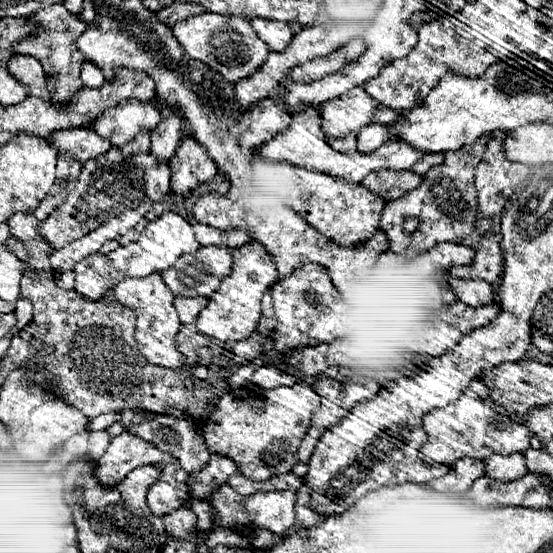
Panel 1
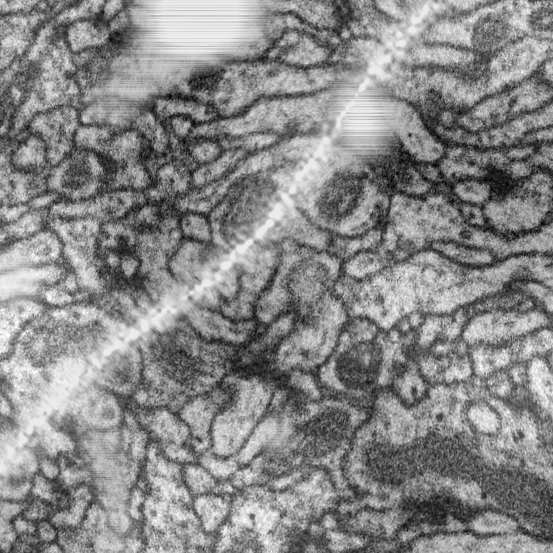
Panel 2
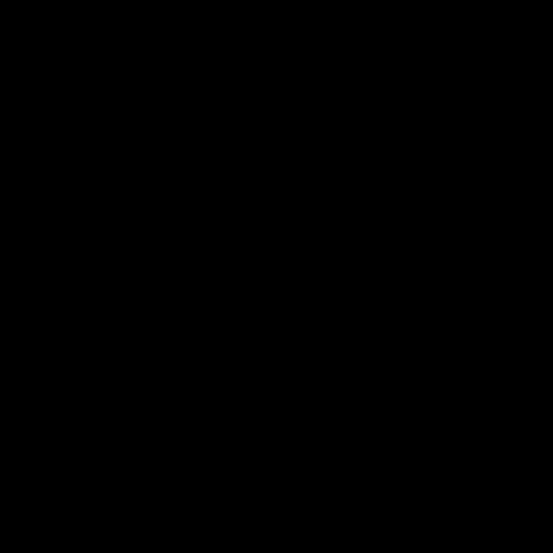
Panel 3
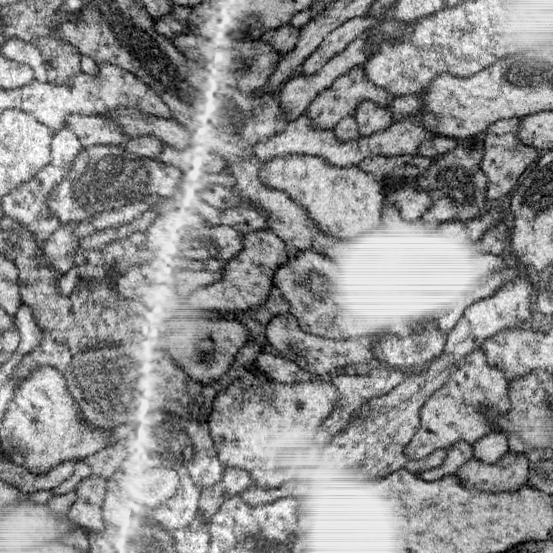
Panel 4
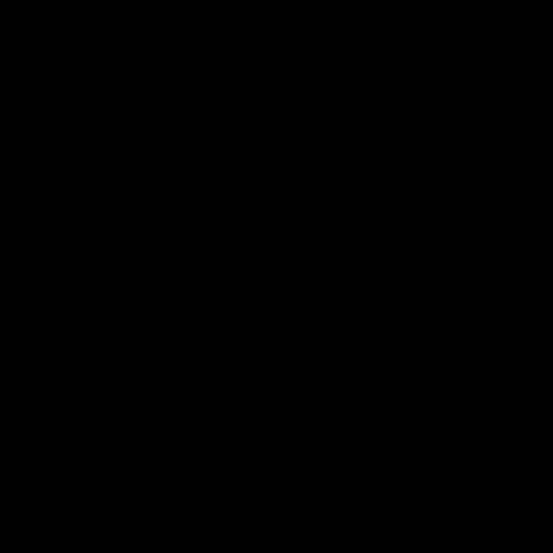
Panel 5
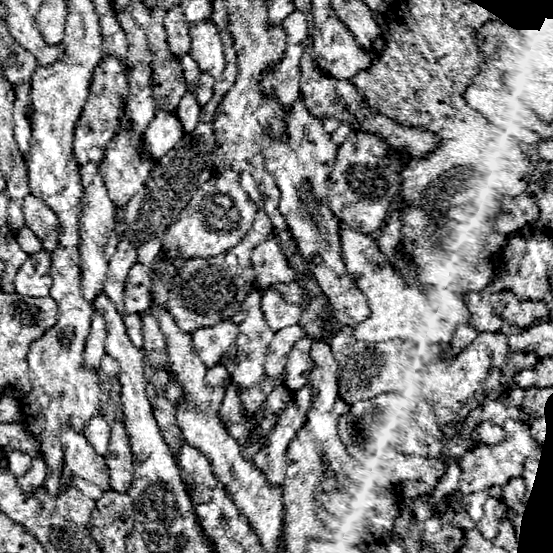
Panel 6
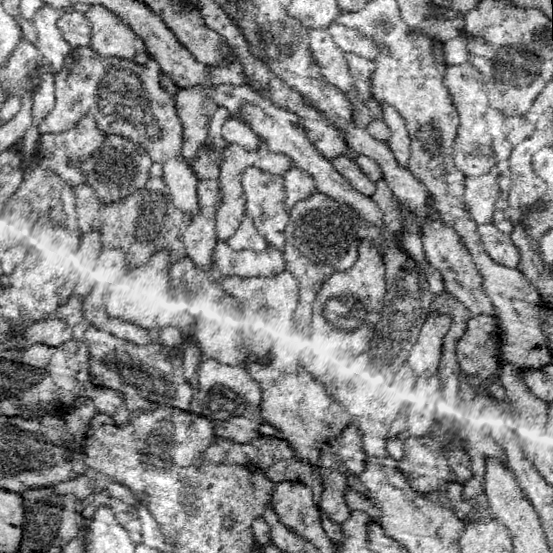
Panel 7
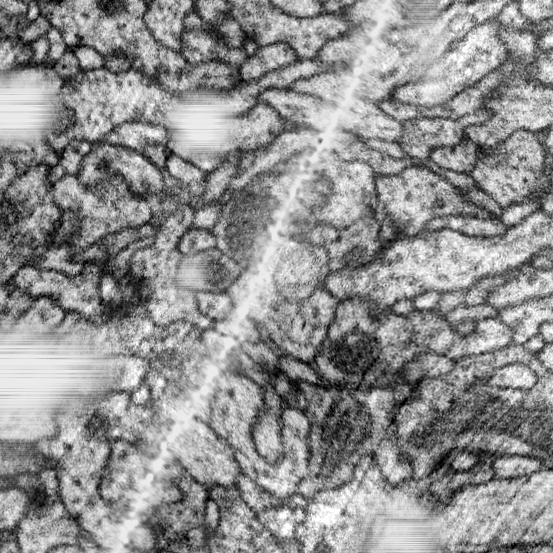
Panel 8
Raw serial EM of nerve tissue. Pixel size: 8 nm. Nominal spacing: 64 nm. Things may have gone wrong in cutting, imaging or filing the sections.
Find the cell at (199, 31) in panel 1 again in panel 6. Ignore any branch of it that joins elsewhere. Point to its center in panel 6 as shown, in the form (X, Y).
(163, 133)

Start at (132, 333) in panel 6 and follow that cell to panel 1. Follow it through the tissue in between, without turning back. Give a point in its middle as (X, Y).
(164, 140)

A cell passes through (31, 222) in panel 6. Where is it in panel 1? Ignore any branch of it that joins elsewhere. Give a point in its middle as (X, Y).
(275, 34)

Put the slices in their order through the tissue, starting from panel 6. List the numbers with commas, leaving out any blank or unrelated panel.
6, 7, 2, 8, 4, 1

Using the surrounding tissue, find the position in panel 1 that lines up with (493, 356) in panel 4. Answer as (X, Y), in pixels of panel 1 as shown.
(499, 383)

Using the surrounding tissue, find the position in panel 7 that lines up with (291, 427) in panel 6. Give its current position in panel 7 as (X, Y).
(193, 141)

